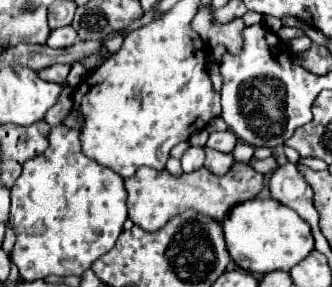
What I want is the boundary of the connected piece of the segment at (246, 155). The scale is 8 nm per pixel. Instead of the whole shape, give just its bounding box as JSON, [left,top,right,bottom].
[233,142,253,162]

